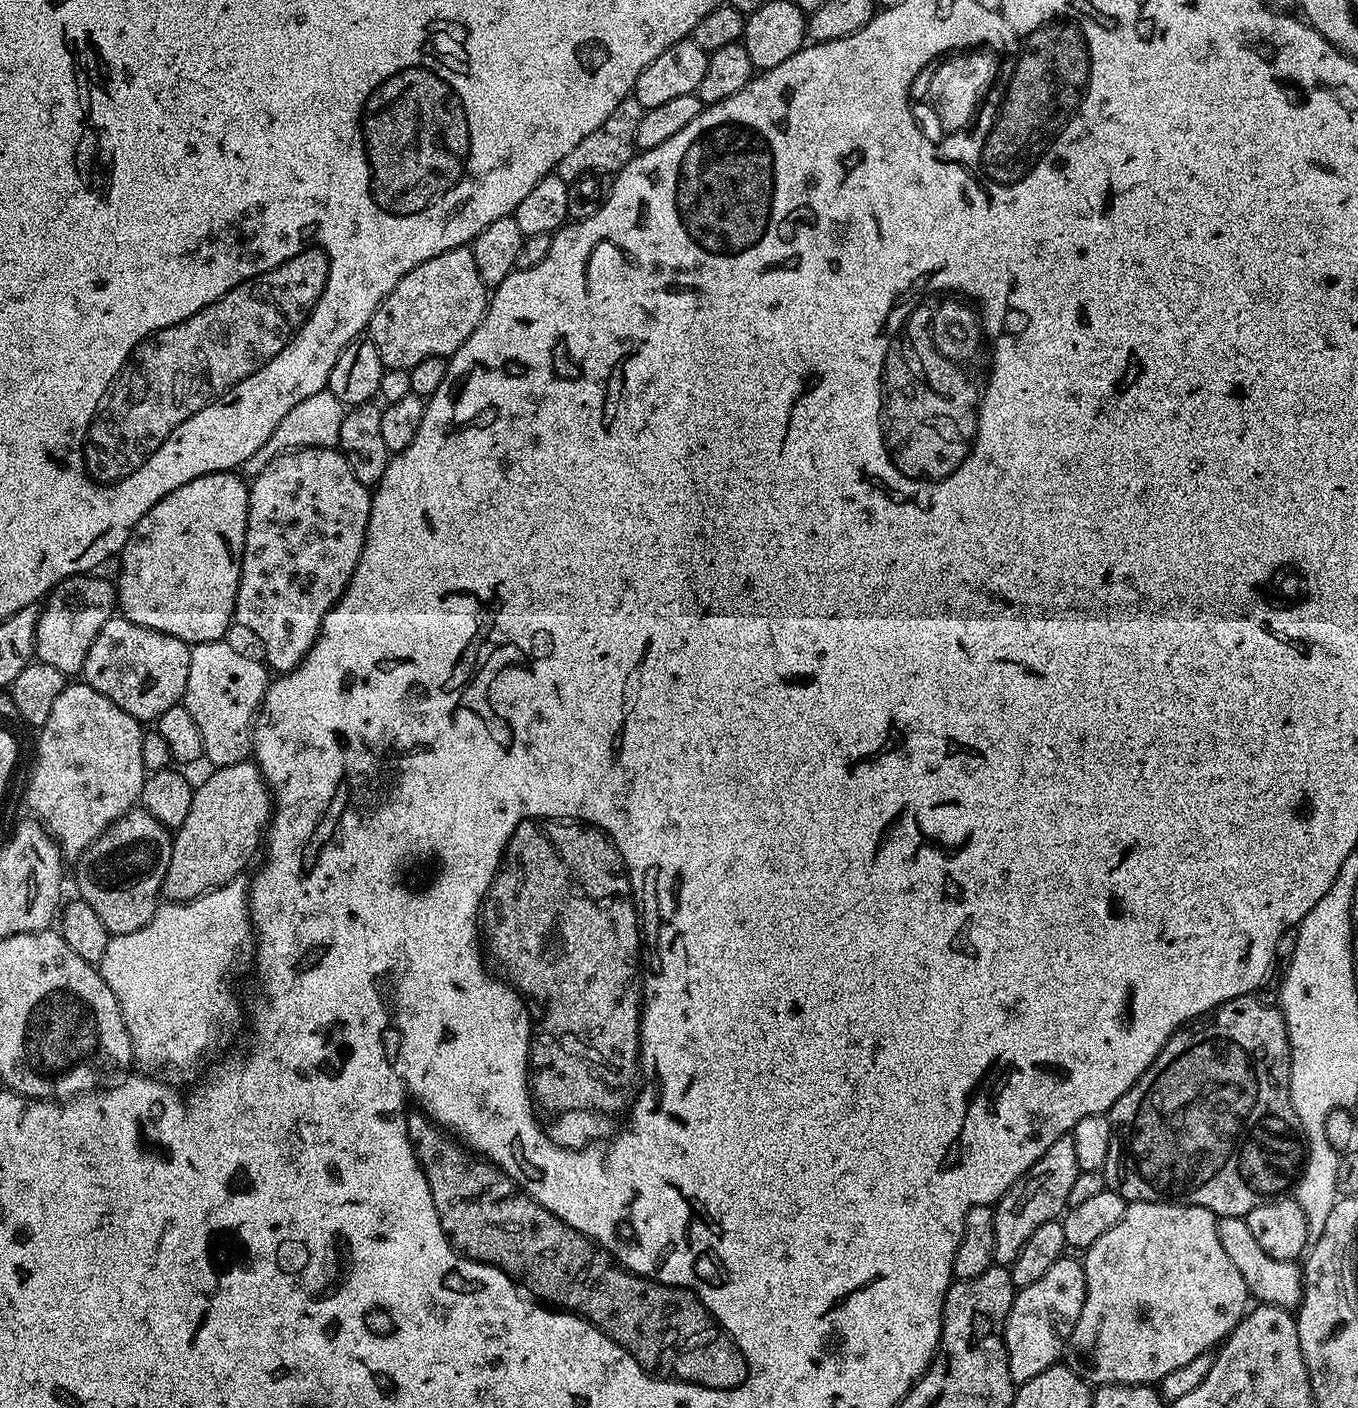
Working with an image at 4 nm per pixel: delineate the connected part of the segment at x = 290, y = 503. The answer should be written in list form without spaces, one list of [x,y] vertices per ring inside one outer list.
[[[297,448],[294,452],[283,452],[251,481],[234,620],[256,635],[257,642],[264,647],[263,659],[273,673],[294,671],[314,646],[328,611],[340,601],[358,566],[371,505],[369,485],[354,478],[350,462],[336,448]]]

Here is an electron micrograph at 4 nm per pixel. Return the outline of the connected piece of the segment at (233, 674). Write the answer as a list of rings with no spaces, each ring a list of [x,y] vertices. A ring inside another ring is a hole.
[[[222,639],[191,645],[190,674],[186,674],[186,690],[182,701],[184,708],[190,710],[190,718],[194,718],[198,725],[198,734],[202,734],[204,760],[218,768],[237,764],[253,755],[252,730],[270,683],[269,669],[259,659],[256,661],[228,643],[227,639]]]

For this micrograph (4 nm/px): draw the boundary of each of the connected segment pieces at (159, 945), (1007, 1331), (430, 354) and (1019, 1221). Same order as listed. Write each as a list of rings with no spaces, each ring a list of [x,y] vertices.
[[[237,878],[235,880],[231,880],[228,884],[222,885],[220,888],[215,888],[213,892],[207,892],[206,894],[202,894],[198,898],[194,898],[193,900],[186,900],[183,902],[164,902],[157,907],[156,912],[150,918],[150,922],[146,922],[146,926],[142,926],[142,930],[134,930],[130,934],[118,934],[117,936],[112,936],[108,941],[108,945],[106,946],[106,954],[102,954],[102,958],[100,959],[100,963],[98,965],[100,970],[100,976],[106,982],[106,986],[110,986],[110,990],[114,990],[114,998],[118,998],[118,1002],[120,1003],[120,1009],[122,1010],[122,1018],[126,1022],[126,1030],[130,1034],[130,1038],[132,1039],[132,1054],[137,1065],[141,1064],[141,1069],[144,1070],[152,1070],[148,1068],[168,1068],[172,1067],[176,1072],[188,1072],[191,1068],[196,1068],[200,1064],[200,1059],[203,1058],[204,1055],[207,1054],[208,1051],[211,1050],[212,1047],[216,1044],[216,1039],[219,1038],[220,1035],[223,1034],[227,1028],[232,1028],[236,1023],[240,1020],[240,1004],[236,1001],[236,996],[232,993],[232,980],[228,975],[232,972],[232,967],[236,964],[236,959],[239,958],[240,955],[243,954],[244,951],[249,951],[250,945],[254,940],[254,929],[252,926],[252,918],[248,911],[248,889],[249,885],[247,883],[243,884],[243,879]]]
[[[1065,1258],[1054,1262],[1038,1282],[1019,1289],[1004,1323],[1004,1345],[1008,1351],[1008,1365],[1013,1381],[1025,1384],[1030,1378],[1042,1374],[1061,1359],[1064,1344],[1071,1341],[1072,1331],[1082,1314],[1086,1298],[1086,1274],[1079,1259]]]
[[[471,247],[451,248],[422,262],[422,266],[414,266],[414,270],[410,270],[410,274],[406,274],[406,278],[402,278],[402,282],[398,282],[398,286],[394,286],[394,290],[390,290],[390,294],[380,303],[366,332],[372,337],[374,346],[378,346],[385,369],[410,369],[418,366],[422,358],[451,358],[458,346],[462,346],[462,342],[466,342],[466,338],[470,338],[470,334],[474,334],[474,330],[483,322],[489,299],[489,289],[484,287],[478,266],[474,266]]]
[[[1071,1135],[1058,1138],[1034,1166],[1021,1176],[1001,1200],[994,1205],[994,1261],[1000,1266],[1010,1266],[1018,1258],[1026,1238],[1042,1226],[1042,1222],[1063,1217],[1068,1208],[1070,1190],[1074,1187],[1074,1178],[1081,1172],[1078,1158],[1074,1155],[1074,1142]]]

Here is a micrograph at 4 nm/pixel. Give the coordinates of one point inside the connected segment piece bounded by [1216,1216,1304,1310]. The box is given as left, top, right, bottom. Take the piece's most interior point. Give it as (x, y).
(1269, 1280)

